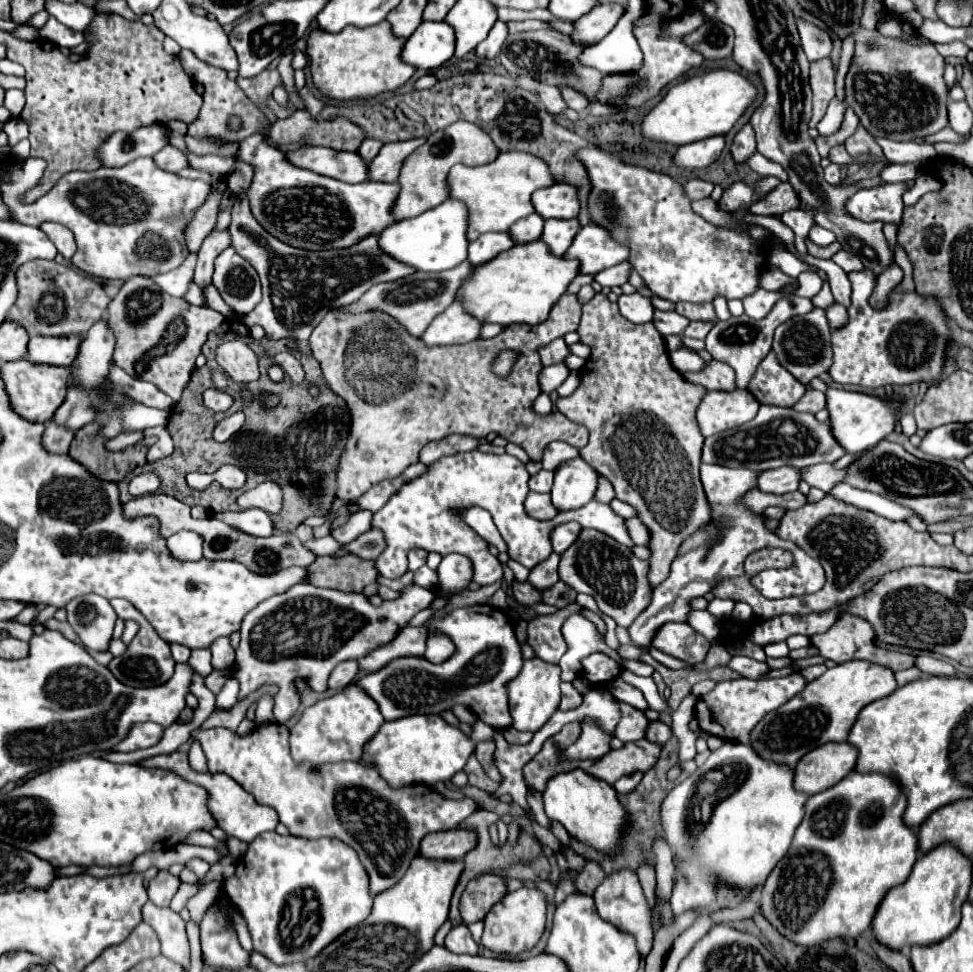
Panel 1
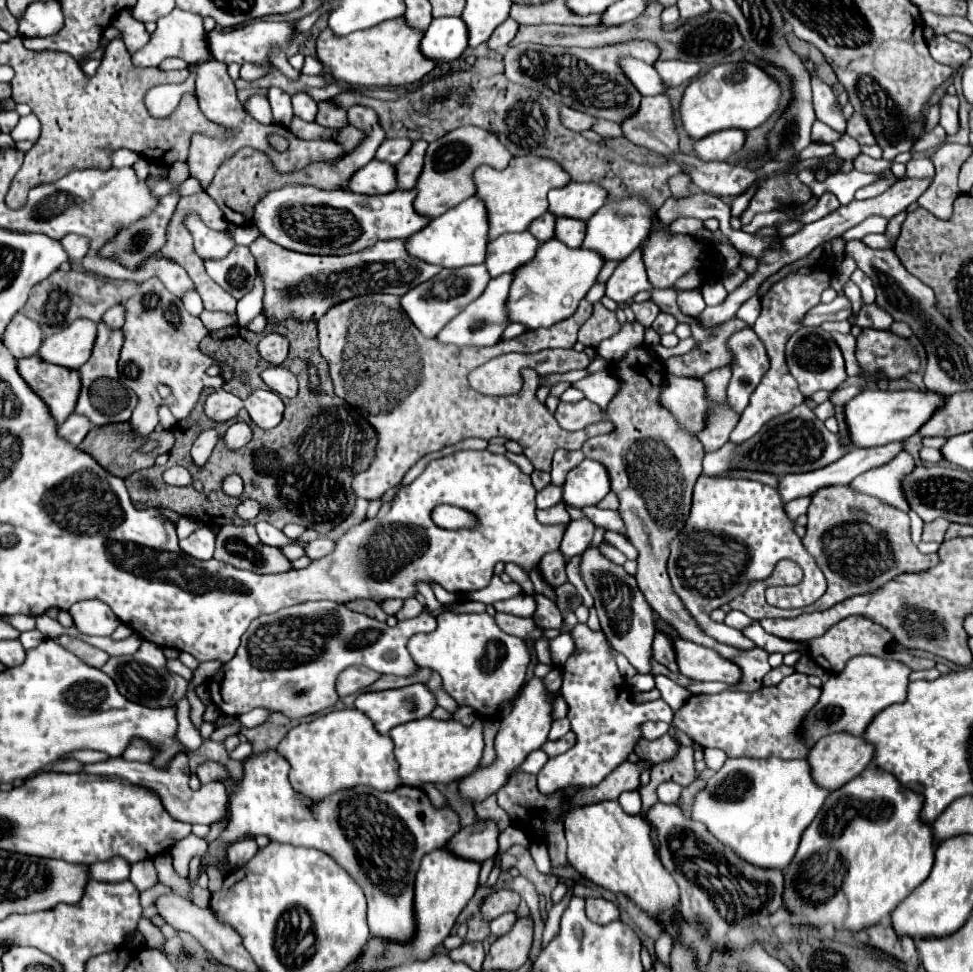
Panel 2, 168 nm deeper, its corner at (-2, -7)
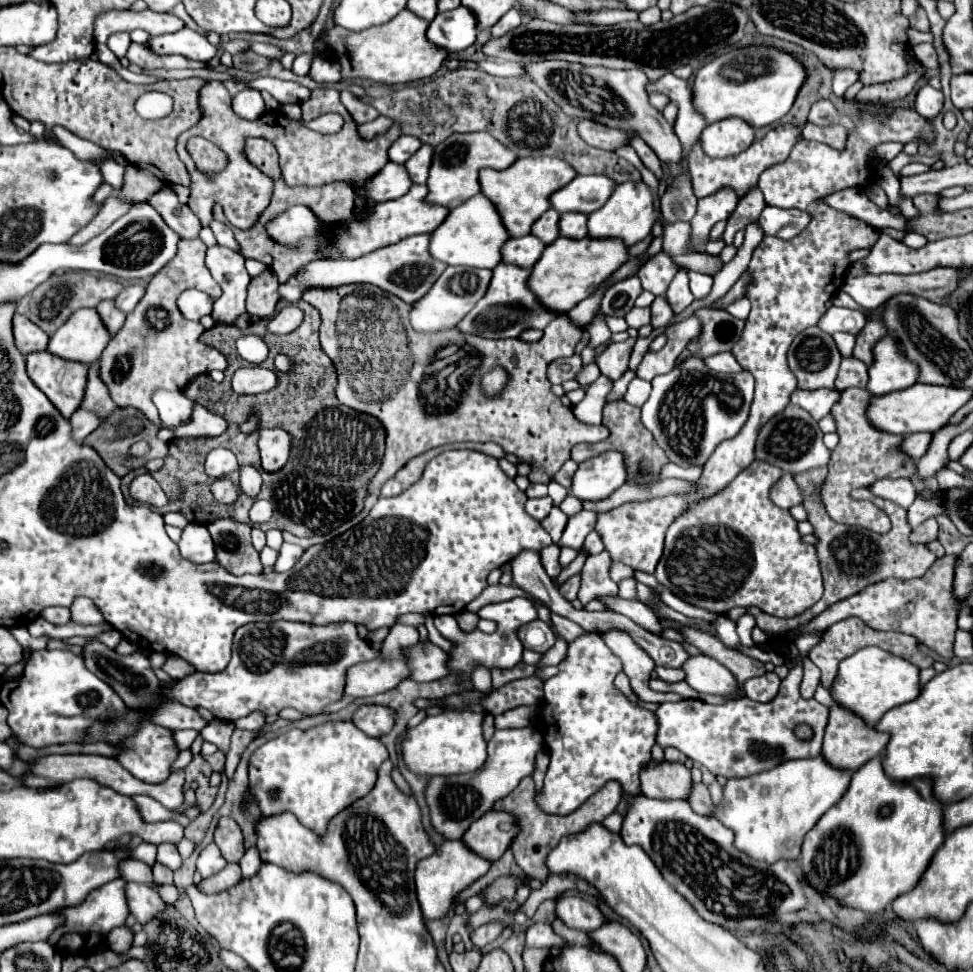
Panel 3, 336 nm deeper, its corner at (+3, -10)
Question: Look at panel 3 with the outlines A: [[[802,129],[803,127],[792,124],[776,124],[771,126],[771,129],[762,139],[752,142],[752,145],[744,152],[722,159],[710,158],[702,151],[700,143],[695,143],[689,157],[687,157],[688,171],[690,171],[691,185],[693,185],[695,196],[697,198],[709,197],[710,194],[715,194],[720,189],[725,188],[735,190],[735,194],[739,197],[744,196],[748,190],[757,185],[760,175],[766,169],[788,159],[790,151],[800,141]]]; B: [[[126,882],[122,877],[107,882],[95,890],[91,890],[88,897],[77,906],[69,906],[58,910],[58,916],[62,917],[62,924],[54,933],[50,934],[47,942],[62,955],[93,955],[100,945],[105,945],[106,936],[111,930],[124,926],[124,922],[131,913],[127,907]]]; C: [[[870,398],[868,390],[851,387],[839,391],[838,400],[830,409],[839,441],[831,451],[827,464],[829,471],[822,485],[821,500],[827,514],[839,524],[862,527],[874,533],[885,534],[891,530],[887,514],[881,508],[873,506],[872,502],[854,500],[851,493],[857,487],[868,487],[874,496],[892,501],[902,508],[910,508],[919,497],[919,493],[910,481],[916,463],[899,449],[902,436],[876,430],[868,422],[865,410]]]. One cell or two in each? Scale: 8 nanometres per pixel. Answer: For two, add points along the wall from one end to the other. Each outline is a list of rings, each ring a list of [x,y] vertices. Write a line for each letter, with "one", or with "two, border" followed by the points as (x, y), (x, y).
A: one
B: one
C: two, border (909, 479), (902, 476), (881, 477), (868, 487)

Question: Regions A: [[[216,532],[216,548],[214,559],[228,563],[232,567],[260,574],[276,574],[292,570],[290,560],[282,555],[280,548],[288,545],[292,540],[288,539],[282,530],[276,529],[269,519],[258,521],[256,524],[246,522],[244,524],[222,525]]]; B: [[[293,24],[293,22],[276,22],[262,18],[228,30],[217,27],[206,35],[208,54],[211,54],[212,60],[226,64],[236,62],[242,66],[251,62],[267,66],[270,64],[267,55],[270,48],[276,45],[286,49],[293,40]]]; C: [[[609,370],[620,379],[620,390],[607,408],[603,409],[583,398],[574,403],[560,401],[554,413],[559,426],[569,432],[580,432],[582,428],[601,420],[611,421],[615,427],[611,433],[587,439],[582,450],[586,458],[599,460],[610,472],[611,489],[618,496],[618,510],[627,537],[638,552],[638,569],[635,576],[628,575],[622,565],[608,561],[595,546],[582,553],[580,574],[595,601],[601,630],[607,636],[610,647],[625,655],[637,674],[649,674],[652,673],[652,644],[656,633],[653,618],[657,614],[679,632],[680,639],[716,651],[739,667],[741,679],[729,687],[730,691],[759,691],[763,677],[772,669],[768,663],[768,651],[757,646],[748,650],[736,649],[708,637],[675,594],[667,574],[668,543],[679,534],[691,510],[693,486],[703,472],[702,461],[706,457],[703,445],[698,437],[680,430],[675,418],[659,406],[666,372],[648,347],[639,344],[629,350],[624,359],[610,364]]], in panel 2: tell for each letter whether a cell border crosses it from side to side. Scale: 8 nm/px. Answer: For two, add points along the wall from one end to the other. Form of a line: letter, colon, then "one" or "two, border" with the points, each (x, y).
A: two, border (256, 524), (255, 530), (258, 538), (264, 544), (279, 548)
B: one
C: two, border (635, 576), (636, 585), (654, 613)

